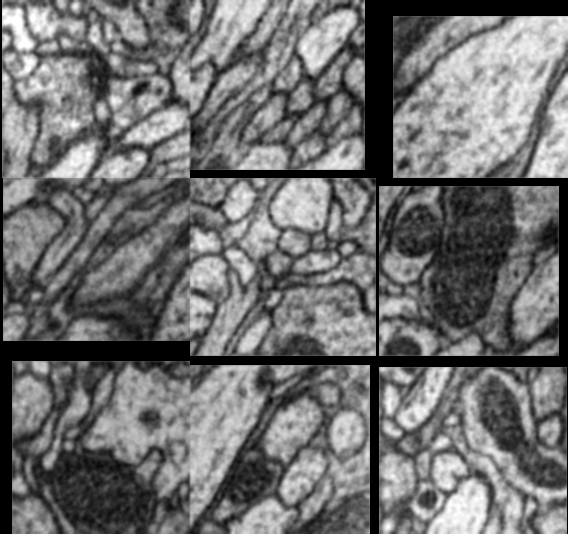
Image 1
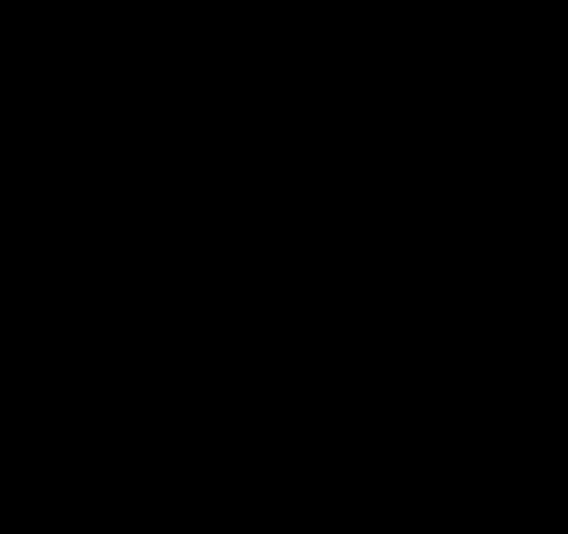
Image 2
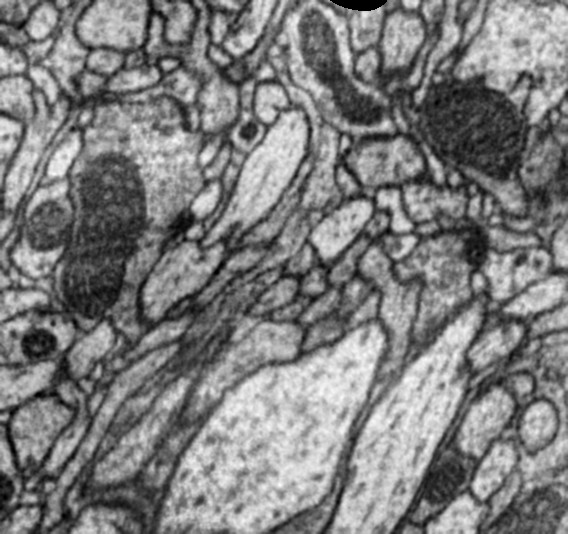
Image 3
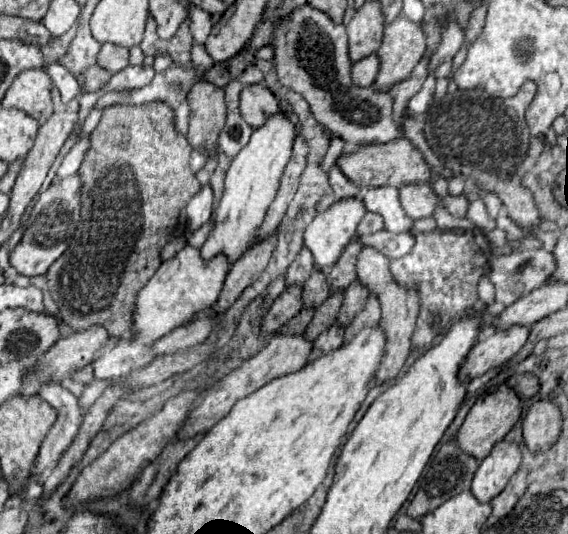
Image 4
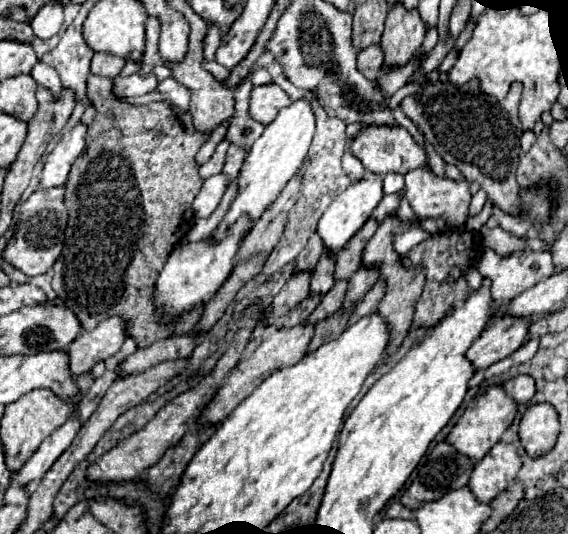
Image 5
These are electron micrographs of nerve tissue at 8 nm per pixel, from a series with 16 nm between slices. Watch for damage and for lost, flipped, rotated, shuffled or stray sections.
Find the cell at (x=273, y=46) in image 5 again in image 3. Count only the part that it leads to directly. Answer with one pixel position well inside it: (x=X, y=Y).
(x=316, y=43)

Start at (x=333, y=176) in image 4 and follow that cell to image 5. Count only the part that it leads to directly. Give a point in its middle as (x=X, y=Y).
(x=350, y=163)

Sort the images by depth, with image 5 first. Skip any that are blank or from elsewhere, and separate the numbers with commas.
5, 3, 1, 4

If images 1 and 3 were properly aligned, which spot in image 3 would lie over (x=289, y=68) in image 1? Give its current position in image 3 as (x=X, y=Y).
(x=301, y=256)

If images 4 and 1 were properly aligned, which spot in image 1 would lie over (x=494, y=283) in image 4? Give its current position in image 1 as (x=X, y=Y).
(x=111, y=107)

